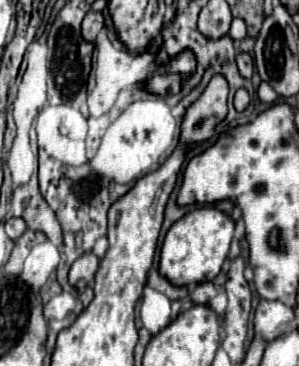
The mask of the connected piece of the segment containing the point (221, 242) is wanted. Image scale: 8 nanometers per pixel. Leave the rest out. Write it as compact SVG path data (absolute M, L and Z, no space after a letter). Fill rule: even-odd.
M198 207L178 219L166 233L160 251L160 273L174 285L190 285L214 279L228 257L234 237L234 221L228 213L214 207Z

